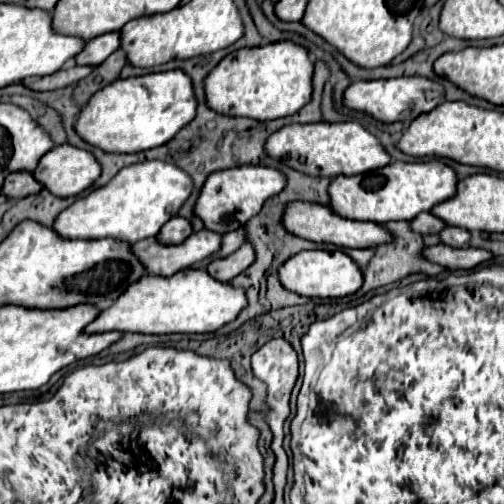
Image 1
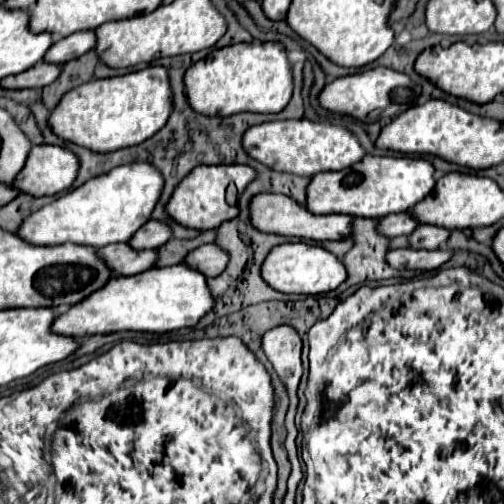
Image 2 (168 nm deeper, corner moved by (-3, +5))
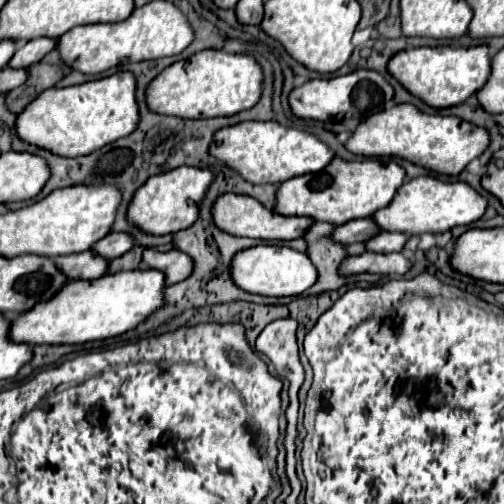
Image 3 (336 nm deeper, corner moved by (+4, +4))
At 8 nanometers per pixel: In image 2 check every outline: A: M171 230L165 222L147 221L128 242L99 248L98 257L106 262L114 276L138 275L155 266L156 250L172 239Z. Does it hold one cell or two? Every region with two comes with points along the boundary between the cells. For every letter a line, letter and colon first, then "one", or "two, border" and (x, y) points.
A: two, border (127, 243), (138, 249), (152, 247), (155, 250)

